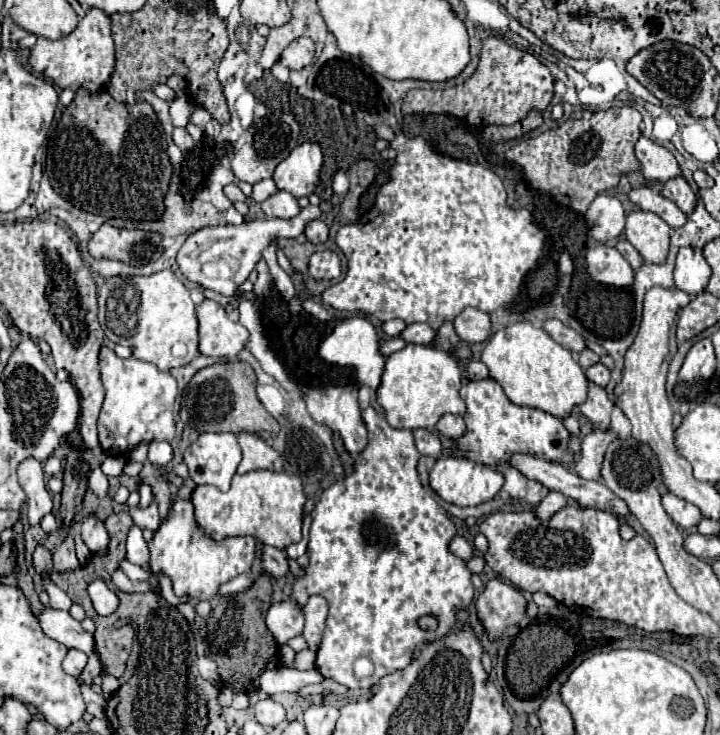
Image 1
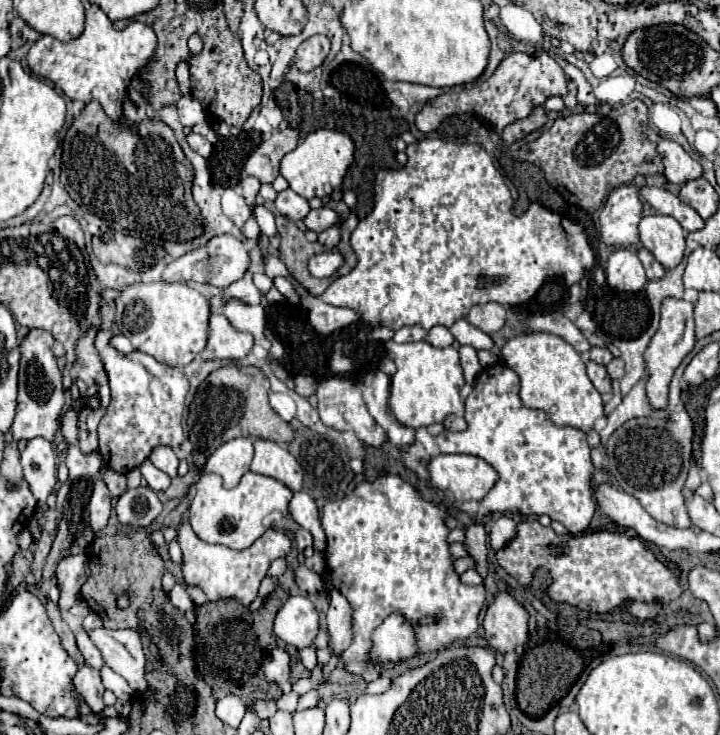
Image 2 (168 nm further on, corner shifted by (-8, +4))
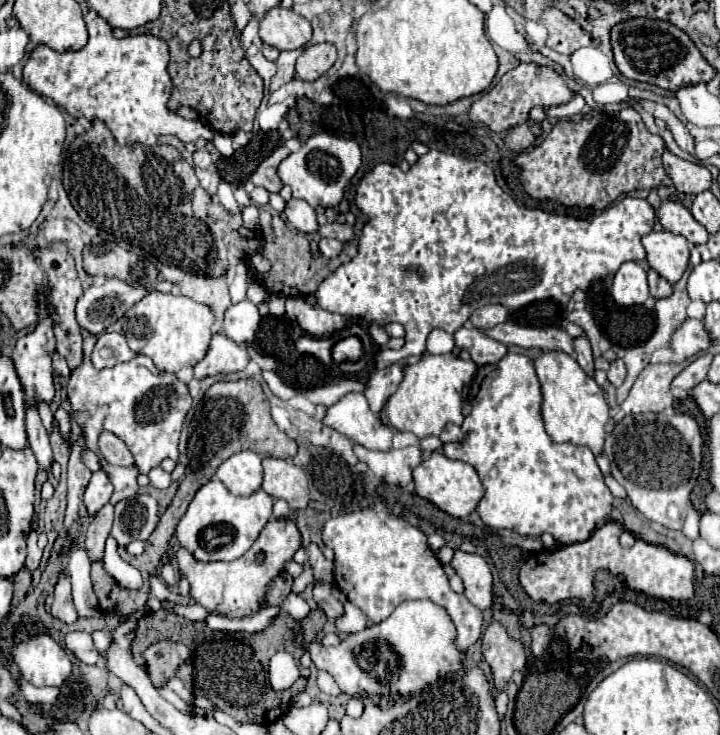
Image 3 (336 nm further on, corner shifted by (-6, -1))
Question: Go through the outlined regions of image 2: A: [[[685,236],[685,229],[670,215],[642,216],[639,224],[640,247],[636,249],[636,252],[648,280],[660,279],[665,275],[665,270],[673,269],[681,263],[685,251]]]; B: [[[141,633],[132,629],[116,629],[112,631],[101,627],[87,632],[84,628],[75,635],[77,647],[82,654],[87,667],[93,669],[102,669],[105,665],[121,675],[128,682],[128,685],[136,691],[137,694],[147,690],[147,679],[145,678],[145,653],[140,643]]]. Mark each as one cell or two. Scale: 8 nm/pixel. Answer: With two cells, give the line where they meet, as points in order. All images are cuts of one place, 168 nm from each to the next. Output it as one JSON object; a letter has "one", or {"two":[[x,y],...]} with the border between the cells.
{"A":{"two":[[640,247],[644,247],[665,269]]},"B":{"two":[[88,632],[89,639],[100,651],[106,664]]}}

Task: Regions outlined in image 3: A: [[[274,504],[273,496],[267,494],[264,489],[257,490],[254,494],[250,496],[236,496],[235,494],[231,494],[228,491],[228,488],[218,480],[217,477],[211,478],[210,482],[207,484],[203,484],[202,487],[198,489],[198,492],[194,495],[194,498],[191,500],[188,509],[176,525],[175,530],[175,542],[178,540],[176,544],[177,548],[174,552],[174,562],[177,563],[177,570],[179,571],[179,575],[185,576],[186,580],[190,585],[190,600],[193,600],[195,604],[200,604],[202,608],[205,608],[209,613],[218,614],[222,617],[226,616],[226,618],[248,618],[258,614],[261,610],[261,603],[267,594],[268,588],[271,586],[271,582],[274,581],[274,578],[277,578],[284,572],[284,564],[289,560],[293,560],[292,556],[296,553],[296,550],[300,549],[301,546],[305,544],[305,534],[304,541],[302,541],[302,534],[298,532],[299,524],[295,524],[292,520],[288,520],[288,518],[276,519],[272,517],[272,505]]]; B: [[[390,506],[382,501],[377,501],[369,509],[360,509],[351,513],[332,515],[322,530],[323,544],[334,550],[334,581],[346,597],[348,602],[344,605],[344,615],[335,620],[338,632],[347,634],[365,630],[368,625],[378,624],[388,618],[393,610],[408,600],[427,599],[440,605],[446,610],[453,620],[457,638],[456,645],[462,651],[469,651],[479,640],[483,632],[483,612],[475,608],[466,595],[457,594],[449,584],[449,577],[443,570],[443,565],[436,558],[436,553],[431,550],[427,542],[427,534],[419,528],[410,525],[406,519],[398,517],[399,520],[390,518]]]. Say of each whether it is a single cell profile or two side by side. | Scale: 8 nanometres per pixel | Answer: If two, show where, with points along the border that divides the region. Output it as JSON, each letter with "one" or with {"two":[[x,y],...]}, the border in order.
{"A":{"two":[[271,516],[251,546],[235,559],[203,562],[183,547],[177,548]]},"B":{"two":[[348,601],[351,601],[365,615],[369,624]]}}

